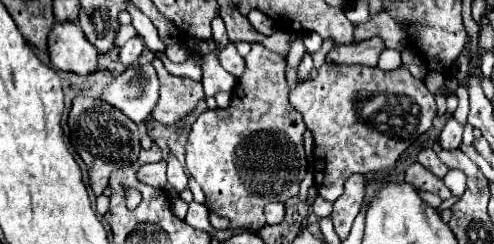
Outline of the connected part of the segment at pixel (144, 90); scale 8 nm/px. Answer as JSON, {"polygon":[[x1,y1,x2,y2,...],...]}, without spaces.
{"polygon":[[150,64,130,66,102,92,106,102,112,102,136,124,150,116,158,98,158,76]]}

